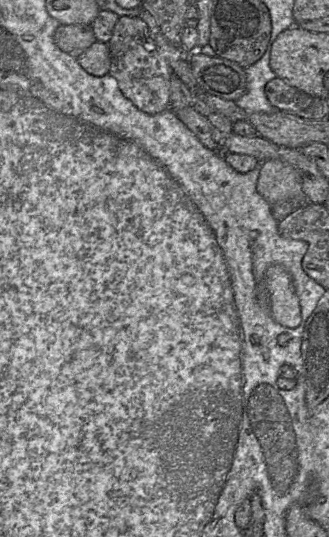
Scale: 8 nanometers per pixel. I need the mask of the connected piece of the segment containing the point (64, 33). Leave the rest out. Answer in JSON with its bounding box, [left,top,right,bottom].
[54,24,95,58]

